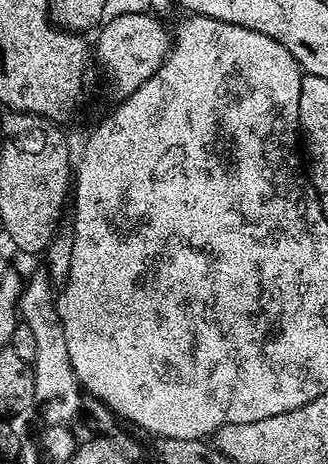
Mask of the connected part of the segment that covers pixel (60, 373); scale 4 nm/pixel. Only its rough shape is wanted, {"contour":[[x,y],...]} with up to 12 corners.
{"contour":[[45,270],[25,280],[21,322],[36,341],[34,402],[73,424],[83,396]]}

